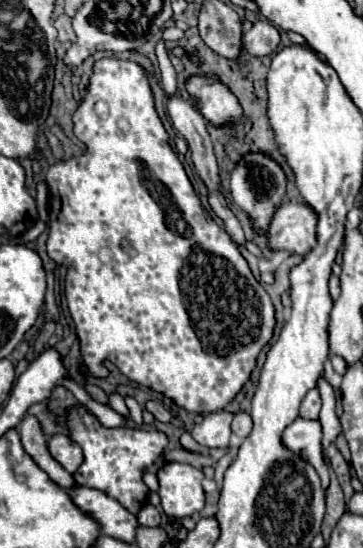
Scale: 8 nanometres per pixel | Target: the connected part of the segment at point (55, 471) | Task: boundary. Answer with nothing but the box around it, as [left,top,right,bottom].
[18,415,76,489]

